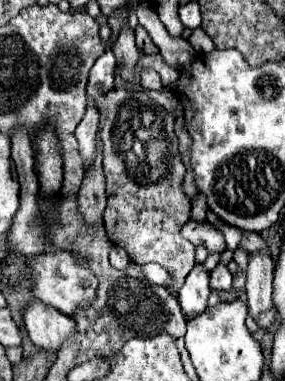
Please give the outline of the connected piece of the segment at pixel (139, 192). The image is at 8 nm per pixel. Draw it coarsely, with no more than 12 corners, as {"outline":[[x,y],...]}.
{"outline":[[112,88],[96,108],[104,226],[178,296],[194,244],[174,116]]}

